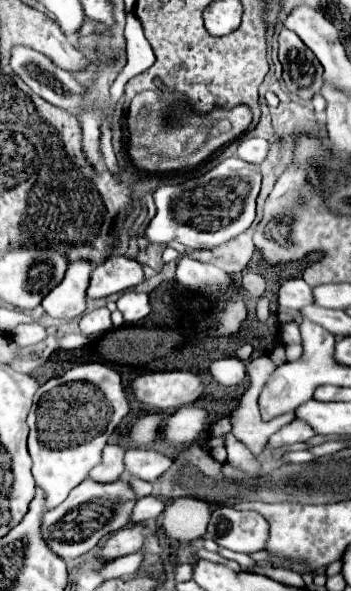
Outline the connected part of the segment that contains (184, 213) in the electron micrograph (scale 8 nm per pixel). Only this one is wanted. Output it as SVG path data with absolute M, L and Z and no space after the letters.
M237 157L221 161L201 177L179 185L163 185L155 191L157 215L149 223L145 237L151 243L179 241L191 249L217 247L243 233L255 219L255 199L261 187L261 173Z

